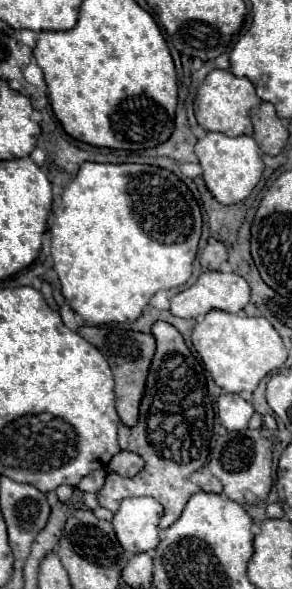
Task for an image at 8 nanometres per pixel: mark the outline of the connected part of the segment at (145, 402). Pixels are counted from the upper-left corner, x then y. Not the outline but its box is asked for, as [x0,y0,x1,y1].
[96,321,214,529]

